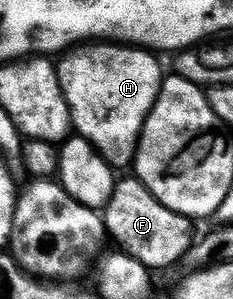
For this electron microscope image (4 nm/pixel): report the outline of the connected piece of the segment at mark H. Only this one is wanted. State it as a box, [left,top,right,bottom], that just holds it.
[57,41,165,168]

